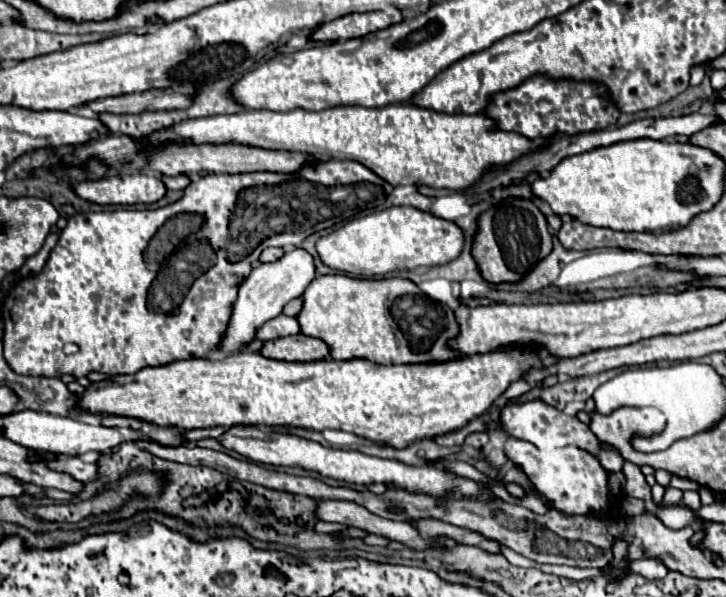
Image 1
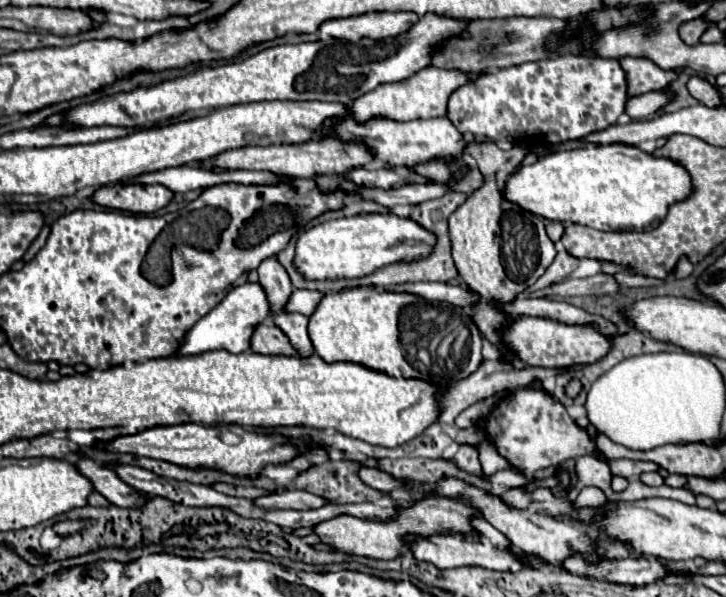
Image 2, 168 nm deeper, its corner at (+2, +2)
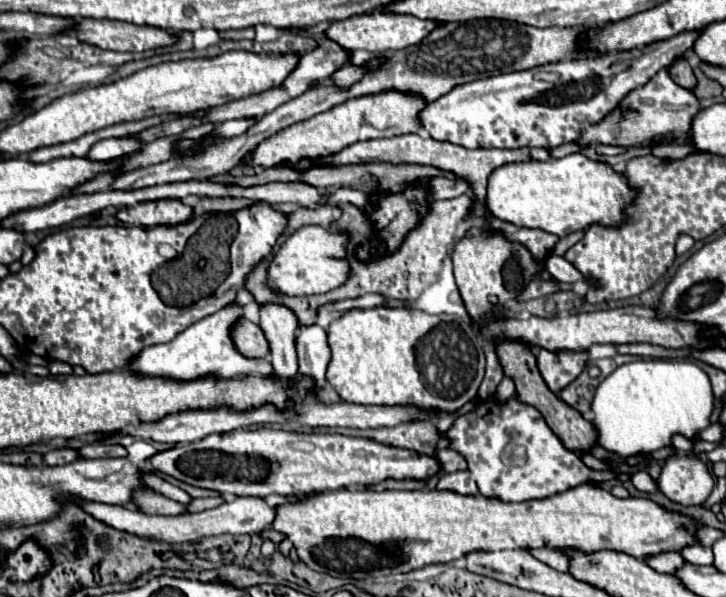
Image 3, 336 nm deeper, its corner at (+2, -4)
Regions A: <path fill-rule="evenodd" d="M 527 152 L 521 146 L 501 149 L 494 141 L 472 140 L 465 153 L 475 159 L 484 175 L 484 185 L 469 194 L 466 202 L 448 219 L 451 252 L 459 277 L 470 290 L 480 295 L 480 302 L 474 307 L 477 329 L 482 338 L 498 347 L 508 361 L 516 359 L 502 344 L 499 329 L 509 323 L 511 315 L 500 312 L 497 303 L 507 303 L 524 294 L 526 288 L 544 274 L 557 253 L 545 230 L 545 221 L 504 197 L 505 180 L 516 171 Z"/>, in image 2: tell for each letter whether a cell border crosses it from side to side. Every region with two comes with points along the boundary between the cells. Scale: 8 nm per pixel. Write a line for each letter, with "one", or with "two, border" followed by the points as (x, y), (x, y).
A: one

